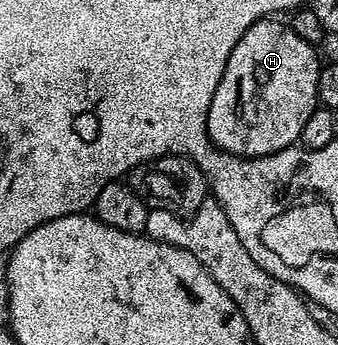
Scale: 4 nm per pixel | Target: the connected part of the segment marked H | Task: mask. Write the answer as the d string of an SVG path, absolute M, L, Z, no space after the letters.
M282 19L258 20L233 46L225 74L217 82L207 115L207 133L216 148L234 156L268 156L298 141L309 114L319 104L317 78L321 56L316 45L297 38Z

